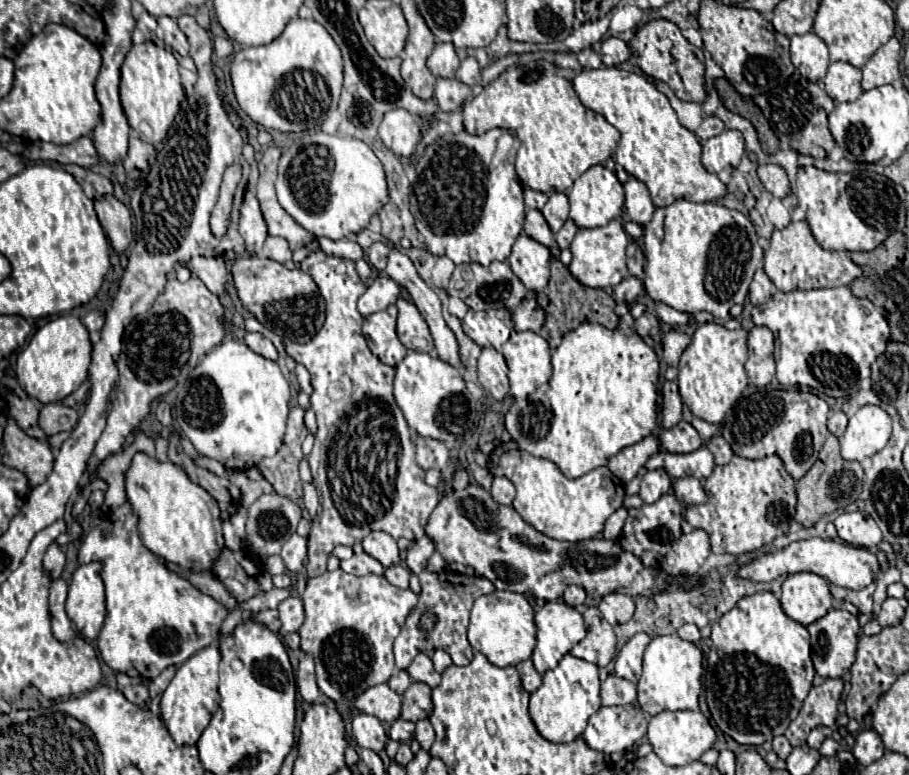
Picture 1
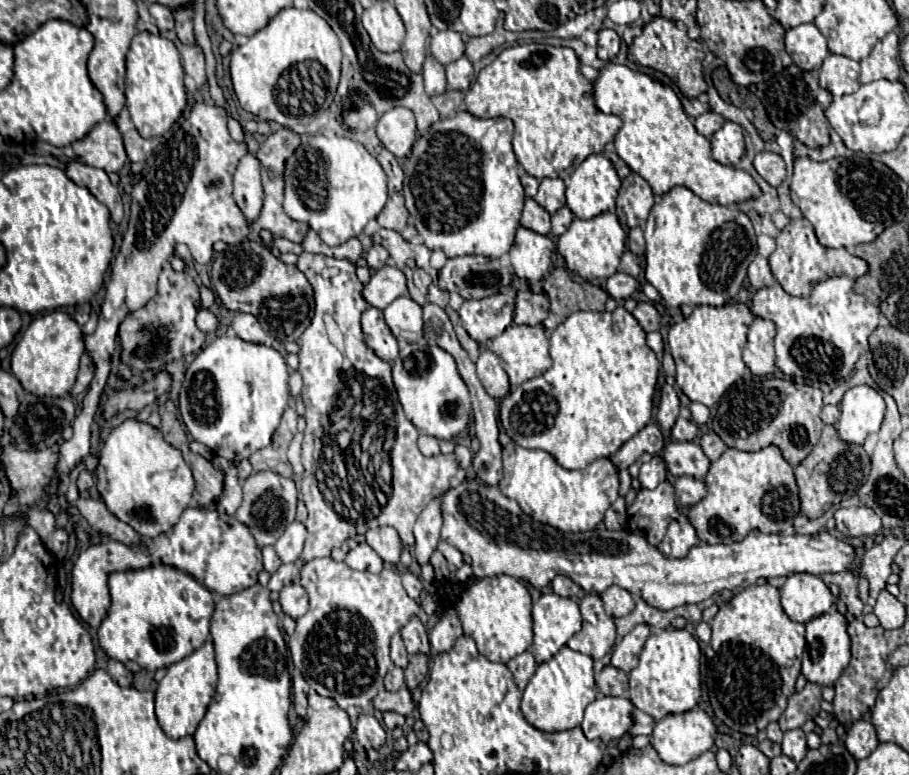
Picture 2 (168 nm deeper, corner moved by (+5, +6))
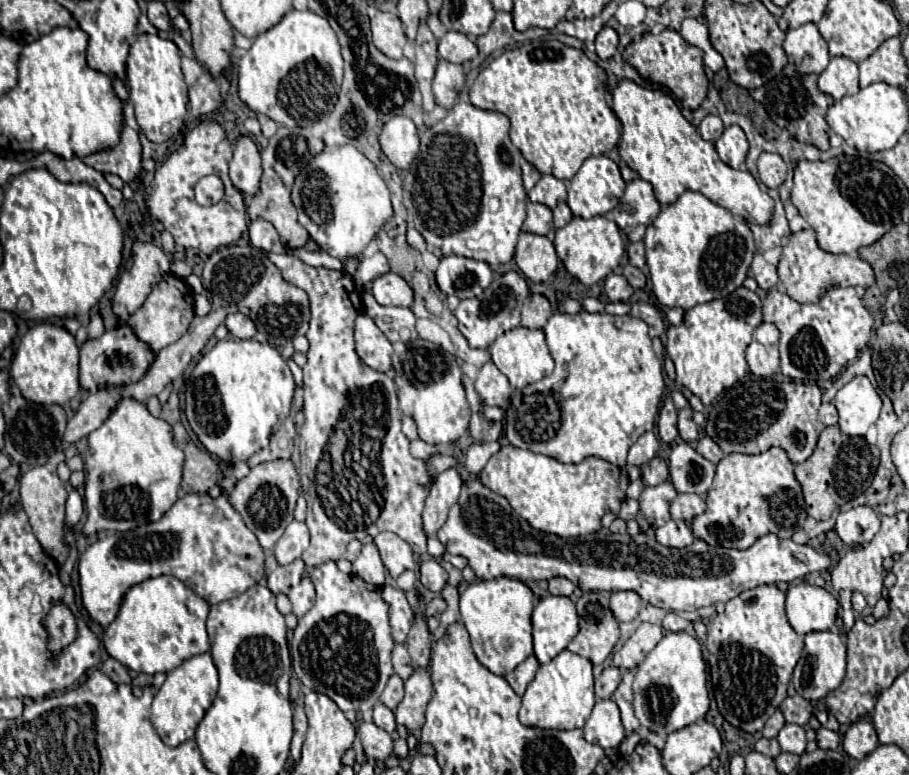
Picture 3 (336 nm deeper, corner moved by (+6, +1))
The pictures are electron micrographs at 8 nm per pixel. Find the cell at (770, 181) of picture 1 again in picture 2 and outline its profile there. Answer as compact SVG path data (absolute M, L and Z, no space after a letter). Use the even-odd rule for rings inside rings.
M762 151L754 159L754 167L762 179L766 179L772 187L778 187L786 179L786 165L778 153Z

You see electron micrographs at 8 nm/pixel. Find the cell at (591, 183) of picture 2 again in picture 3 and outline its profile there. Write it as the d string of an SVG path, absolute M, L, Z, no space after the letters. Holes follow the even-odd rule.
M591 156L583 162L579 172L569 182L569 198L567 204L575 216L581 218L593 218L599 214L607 214L619 204L619 198L623 196L625 182L621 178L619 166L609 156Z

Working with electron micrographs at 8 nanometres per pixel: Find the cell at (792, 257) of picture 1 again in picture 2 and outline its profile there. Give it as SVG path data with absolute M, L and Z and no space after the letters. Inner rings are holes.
M802 217L790 221L776 237L776 251L768 257L772 275L782 285L782 289L794 297L806 297L810 289L826 281L830 277L850 277L856 279L868 271L868 263L852 253L848 253L844 247L840 249L828 249L818 243L812 225Z

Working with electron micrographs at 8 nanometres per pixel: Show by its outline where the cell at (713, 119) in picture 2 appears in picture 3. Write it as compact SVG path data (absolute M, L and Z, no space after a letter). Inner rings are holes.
M711 114L705 116L703 122L701 122L701 126L699 126L701 136L703 136L705 140L709 140L709 142L715 142L715 140L723 134L723 130L725 130L725 126L723 126L721 118L719 118L719 116L711 116Z

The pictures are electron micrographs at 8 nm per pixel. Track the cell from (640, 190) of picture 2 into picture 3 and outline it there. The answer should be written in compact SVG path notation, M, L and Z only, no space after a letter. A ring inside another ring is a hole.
M635 178L627 184L623 198L611 214L631 242L643 240L647 226L659 214L659 202L655 198L653 186L643 178Z

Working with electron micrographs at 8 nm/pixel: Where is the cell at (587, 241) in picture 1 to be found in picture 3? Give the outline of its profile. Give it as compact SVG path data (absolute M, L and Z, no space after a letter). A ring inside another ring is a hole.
M575 216L567 226L559 228L555 232L553 244L555 244L557 256L565 264L567 272L571 276L579 278L585 286L593 286L593 284L601 282L607 274L611 274L619 266L621 256L625 252L621 232L615 226L615 222L609 220L607 216L593 216L589 220Z

